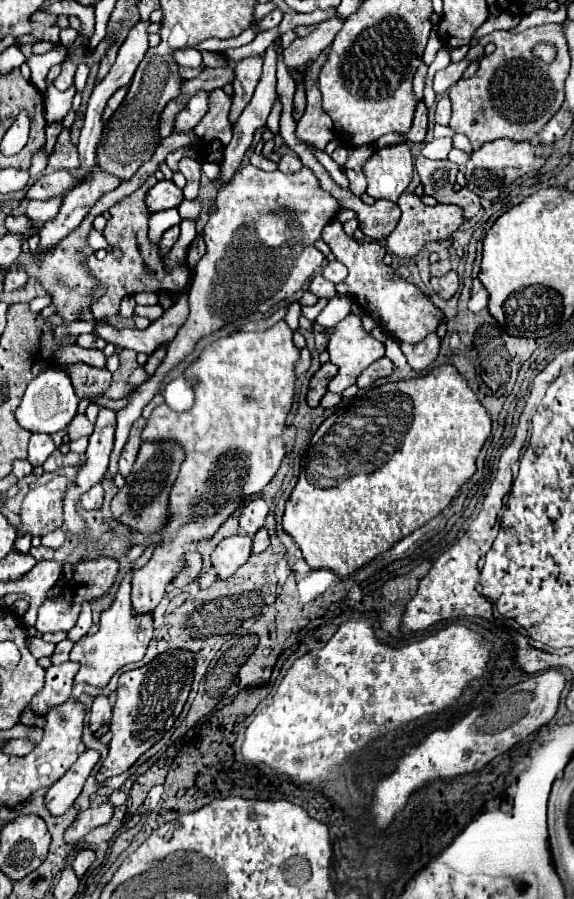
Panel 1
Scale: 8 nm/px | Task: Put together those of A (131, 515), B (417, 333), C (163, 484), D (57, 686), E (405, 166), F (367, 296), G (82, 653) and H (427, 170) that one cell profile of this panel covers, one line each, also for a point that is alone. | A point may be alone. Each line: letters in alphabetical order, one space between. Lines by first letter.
A C
B F
D
E
G
H

